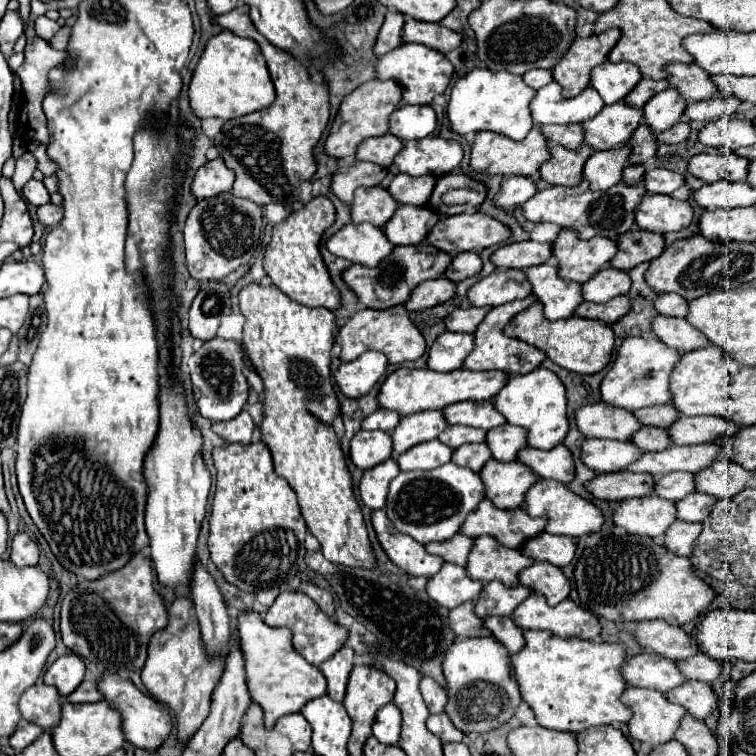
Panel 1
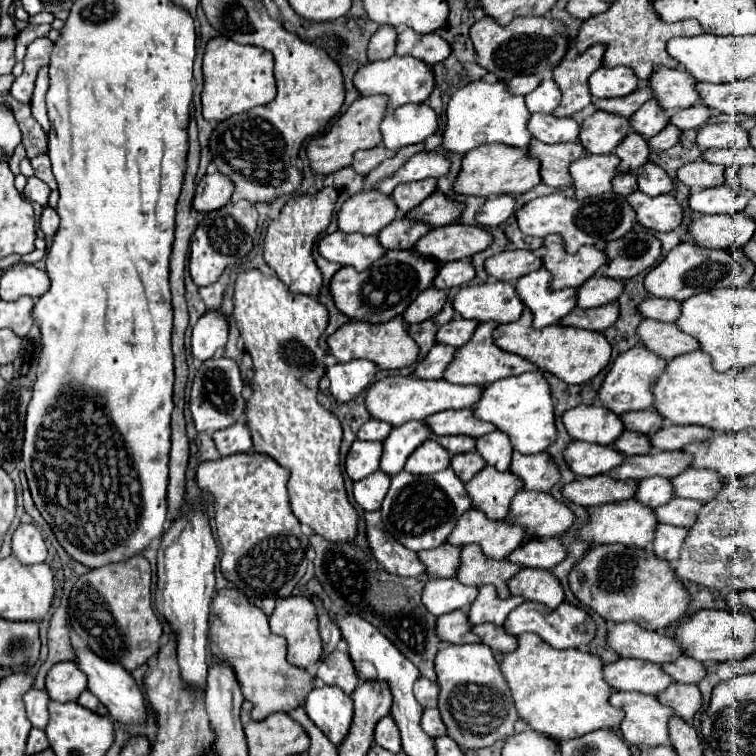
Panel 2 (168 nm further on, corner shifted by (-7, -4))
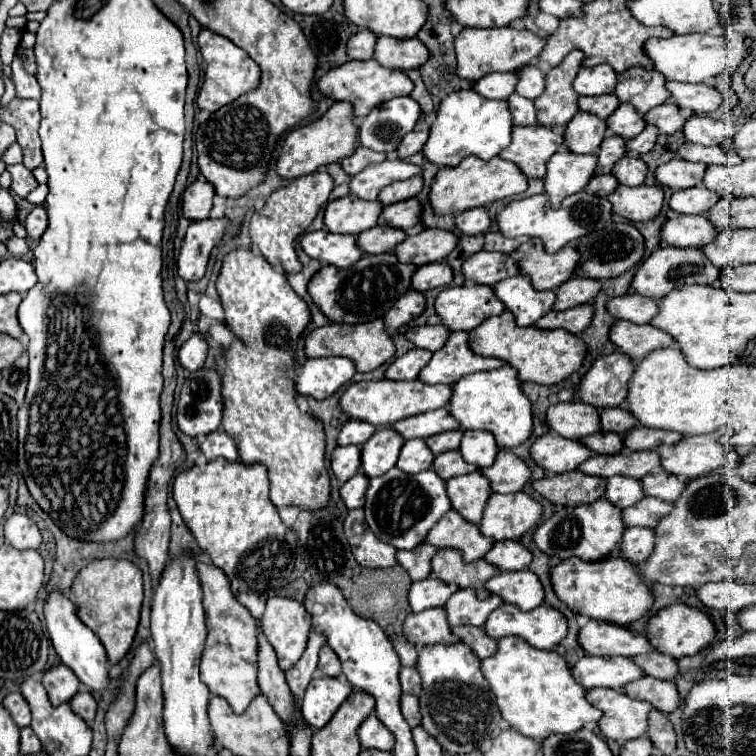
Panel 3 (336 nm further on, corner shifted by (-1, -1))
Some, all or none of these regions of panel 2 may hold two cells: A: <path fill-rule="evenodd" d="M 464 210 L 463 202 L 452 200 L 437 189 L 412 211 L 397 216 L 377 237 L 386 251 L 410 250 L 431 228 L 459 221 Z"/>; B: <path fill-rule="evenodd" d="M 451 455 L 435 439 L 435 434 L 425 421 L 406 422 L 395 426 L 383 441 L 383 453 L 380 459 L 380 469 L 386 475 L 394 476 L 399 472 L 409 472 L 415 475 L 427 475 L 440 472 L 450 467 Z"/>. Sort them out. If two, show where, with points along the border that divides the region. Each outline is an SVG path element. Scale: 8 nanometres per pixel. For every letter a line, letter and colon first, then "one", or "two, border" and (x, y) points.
A: two, border (405, 215), (424, 222), (431, 227)
B: two, border (434, 439), (426, 439), (407, 458), (404, 464), (405, 470)

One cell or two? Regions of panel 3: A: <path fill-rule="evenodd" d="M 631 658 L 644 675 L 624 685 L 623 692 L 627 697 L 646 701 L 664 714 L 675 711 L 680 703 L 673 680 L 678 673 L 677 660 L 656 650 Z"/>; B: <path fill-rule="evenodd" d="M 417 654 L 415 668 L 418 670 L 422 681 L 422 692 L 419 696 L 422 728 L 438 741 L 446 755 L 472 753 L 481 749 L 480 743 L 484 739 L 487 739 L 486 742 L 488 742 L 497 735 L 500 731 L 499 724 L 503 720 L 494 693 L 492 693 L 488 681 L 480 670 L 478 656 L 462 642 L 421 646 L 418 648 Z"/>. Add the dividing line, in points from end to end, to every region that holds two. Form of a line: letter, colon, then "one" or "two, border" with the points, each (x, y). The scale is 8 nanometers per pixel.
A: two, border (644, 674), (658, 678), (672, 680)
B: one

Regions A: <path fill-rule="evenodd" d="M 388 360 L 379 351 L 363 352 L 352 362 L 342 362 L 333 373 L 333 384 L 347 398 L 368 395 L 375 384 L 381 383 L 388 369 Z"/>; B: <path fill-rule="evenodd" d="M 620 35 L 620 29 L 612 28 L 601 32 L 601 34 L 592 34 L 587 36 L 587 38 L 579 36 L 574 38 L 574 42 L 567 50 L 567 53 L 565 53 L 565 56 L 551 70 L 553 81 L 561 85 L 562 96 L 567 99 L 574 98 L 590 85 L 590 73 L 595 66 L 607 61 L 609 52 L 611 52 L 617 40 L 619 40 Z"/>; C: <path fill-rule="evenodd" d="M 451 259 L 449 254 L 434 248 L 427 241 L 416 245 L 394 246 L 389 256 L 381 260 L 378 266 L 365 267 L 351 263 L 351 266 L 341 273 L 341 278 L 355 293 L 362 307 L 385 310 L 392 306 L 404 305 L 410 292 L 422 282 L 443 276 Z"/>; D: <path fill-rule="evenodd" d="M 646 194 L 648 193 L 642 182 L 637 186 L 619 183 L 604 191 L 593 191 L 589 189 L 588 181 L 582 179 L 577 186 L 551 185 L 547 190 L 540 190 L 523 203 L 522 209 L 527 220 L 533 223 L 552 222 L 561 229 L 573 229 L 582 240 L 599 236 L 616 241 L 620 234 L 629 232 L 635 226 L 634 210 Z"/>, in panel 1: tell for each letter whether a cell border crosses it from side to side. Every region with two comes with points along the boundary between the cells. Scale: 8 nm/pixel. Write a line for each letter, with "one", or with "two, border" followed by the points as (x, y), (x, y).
A: one
B: one
C: one
D: one

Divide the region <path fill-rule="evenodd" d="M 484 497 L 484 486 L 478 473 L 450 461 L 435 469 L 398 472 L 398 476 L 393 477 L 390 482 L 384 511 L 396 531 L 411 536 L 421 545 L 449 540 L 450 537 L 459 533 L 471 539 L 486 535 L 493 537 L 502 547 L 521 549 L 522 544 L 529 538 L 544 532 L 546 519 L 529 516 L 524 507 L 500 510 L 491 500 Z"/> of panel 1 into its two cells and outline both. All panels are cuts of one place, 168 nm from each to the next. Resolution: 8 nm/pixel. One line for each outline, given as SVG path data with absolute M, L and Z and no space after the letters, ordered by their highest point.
M450 461L435 469L398 472L390 482L384 511L396 531L424 545L449 540L458 534L466 516L484 497L478 473Z
M484 498L479 502L477 508L472 510L461 524L459 534L475 539L478 536L493 537L502 547L511 549L521 549L522 544L537 534L544 532L546 519L531 517L527 514L524 507L513 510L500 510L493 505L488 498Z

